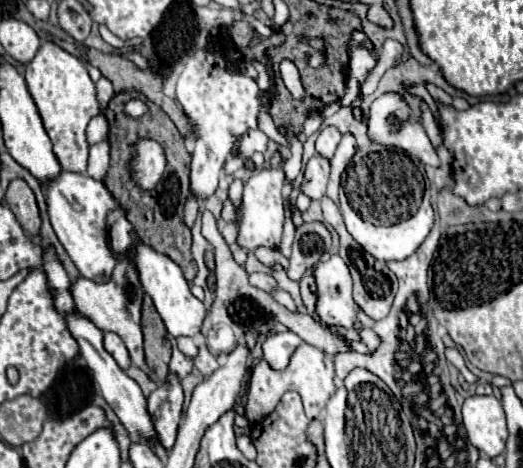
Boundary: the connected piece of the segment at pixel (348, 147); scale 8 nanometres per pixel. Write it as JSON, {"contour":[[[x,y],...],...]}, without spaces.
{"contour":[[[345,133],[333,159],[331,159],[331,179],[329,179],[329,189],[327,189],[327,195],[337,203],[337,193],[339,193],[339,181],[341,181],[341,175],[347,167],[347,163],[351,161],[351,157],[355,155],[357,151],[357,141],[351,133]]]}

